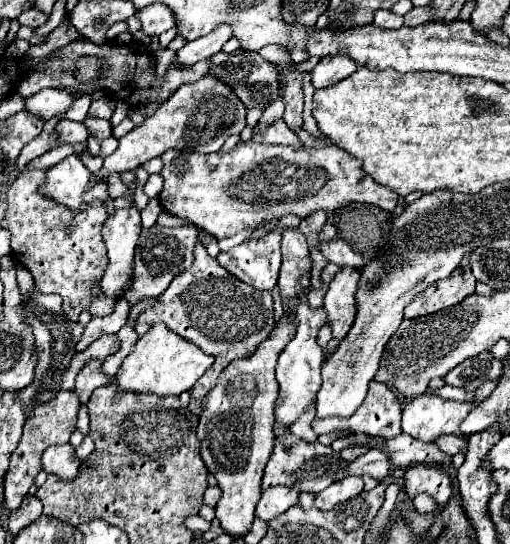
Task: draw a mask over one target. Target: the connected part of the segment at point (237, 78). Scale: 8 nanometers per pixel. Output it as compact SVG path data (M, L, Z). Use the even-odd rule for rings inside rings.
M237 50L231 54L219 52L219 54L211 56L209 74L221 78L227 86L231 86L247 108L261 108L263 110L263 108L267 108L267 100L275 100L277 92L279 92L275 66L271 62L263 60L257 52L249 52L249 50Z

